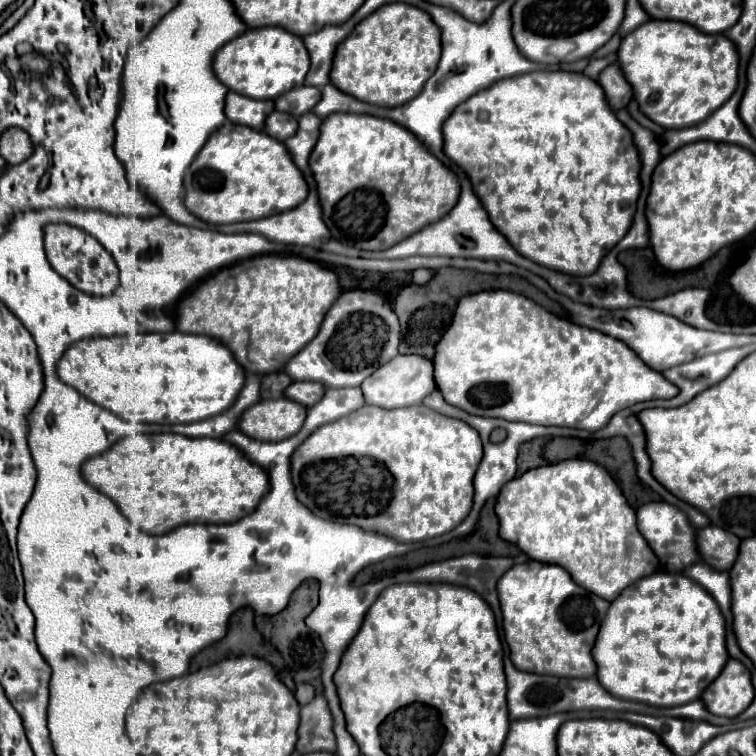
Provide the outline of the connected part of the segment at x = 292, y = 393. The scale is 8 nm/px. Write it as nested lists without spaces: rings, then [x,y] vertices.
[[[291,382],[285,388],[283,396],[289,398],[289,400],[293,398],[297,404],[303,404],[305,408],[309,408],[309,406],[313,406],[315,402],[319,402],[323,398],[323,390],[325,388],[317,382]]]

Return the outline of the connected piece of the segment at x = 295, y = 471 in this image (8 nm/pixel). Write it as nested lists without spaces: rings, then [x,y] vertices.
[[[423,404],[407,406],[407,408],[395,408],[395,410],[385,410],[385,408],[379,408],[379,406],[361,406],[359,410],[351,412],[349,416],[317,428],[293,452],[293,456],[291,456],[291,480],[293,480],[293,486],[295,486],[297,500],[303,506],[307,506],[311,512],[321,516],[323,520],[341,522],[341,524],[357,524],[363,530],[373,530],[373,532],[391,536],[397,542],[421,542],[421,540],[429,540],[429,538],[435,538],[435,536],[441,536],[441,534],[453,530],[469,514],[469,510],[473,506],[473,476],[475,476],[475,470],[477,470],[481,458],[483,458],[483,446],[481,446],[479,434],[461,420],[441,416],[439,412],[433,412],[431,408],[427,408]]]

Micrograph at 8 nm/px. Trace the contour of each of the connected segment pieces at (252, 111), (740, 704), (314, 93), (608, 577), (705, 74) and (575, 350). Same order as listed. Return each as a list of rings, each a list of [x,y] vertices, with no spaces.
[[[237,92],[227,94],[225,116],[233,124],[247,124],[249,128],[261,130],[267,114],[271,114],[271,112],[273,112],[273,102],[251,100],[251,98],[241,96]]]
[[[729,658],[723,672],[705,688],[701,700],[711,714],[735,718],[751,704],[753,696],[747,668],[739,660]]]
[[[299,86],[299,88],[293,88],[291,92],[279,96],[275,100],[275,110],[287,112],[287,114],[299,118],[305,112],[311,112],[315,108],[315,104],[319,102],[319,96],[321,96],[321,90],[319,88]]]
[[[563,460],[529,470],[519,478],[509,480],[499,490],[495,514],[499,518],[499,536],[505,542],[517,544],[519,550],[531,560],[559,564],[569,572],[575,584],[603,596],[603,600],[611,602],[623,588],[659,569],[657,556],[651,552],[649,544],[635,526],[635,510],[627,504],[607,470],[591,460]]]
[[[649,20],[641,24],[621,40],[617,60],[619,68],[623,68],[623,76],[627,76],[627,82],[631,88],[635,88],[635,100],[641,112],[663,128],[685,128],[705,120],[737,88],[739,58],[731,40],[727,40],[723,34],[703,34],[685,22]]]
[[[483,290],[459,298],[453,320],[439,340],[439,348],[435,348],[433,362],[437,390],[449,404],[469,414],[541,426],[567,426],[587,432],[601,430],[621,408],[651,398],[673,398],[679,392],[659,372],[645,368],[621,340],[563,320],[509,290]]]

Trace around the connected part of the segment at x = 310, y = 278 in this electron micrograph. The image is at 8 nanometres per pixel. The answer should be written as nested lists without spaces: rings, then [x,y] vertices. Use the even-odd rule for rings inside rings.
[[[267,254],[255,256],[233,266],[215,272],[211,278],[201,282],[189,296],[179,302],[175,330],[183,334],[209,334],[221,344],[229,346],[235,360],[245,372],[271,374],[279,372],[307,342],[317,336],[317,330],[331,308],[331,304],[341,294],[337,274],[319,262],[305,260],[301,256],[281,256]]]

